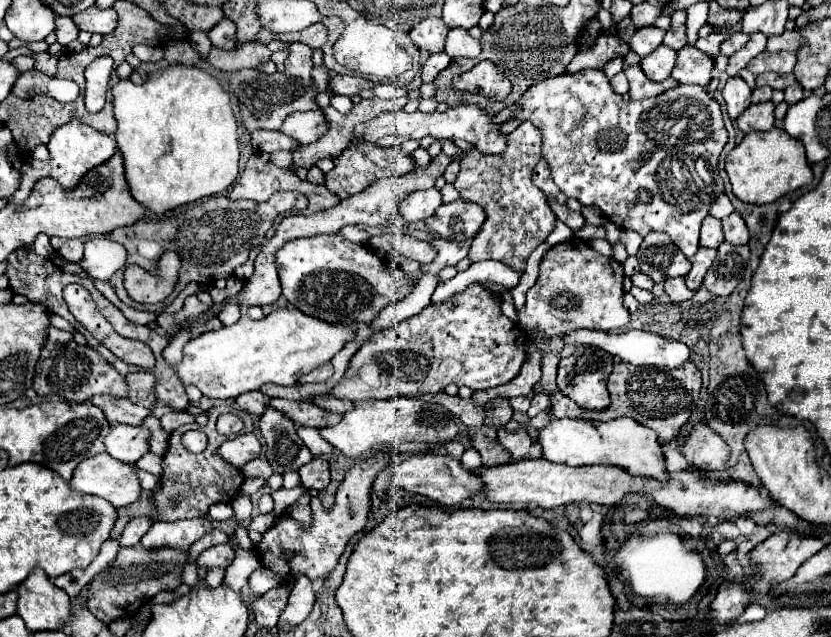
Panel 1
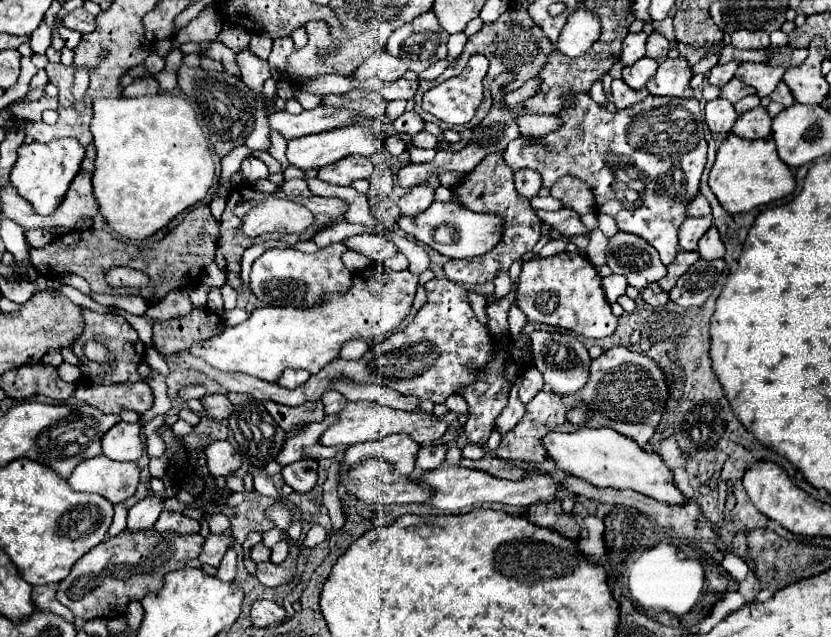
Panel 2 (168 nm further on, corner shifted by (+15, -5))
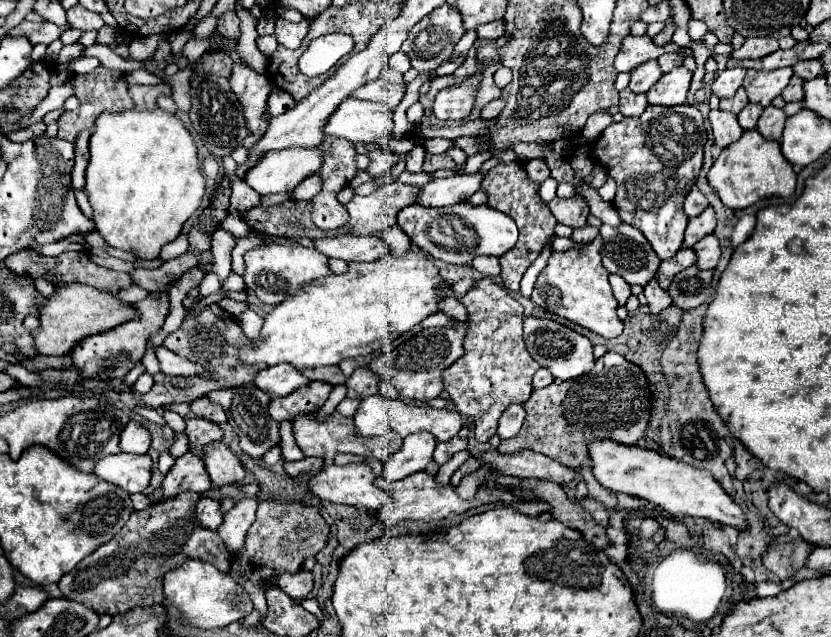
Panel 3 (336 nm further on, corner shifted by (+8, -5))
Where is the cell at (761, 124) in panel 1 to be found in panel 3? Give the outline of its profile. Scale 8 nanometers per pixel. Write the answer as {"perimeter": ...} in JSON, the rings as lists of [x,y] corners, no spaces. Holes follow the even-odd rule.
{"perimeter":[[[766,106],[756,128],[758,132],[764,136],[764,138],[772,138],[772,140],[778,140],[782,136],[782,128],[784,128],[784,120],[786,120],[786,114],[780,110],[780,108],[774,108],[774,106]]]}

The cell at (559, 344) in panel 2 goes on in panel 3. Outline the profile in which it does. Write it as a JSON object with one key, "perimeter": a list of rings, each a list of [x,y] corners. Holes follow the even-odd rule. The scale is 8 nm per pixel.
{"perimeter":[[[524,318],[524,338],[526,338],[526,346],[528,346],[528,352],[532,354],[532,358],[542,368],[548,368],[552,372],[552,376],[560,382],[580,378],[582,374],[588,374],[594,368],[592,342],[586,336],[574,332],[572,328],[558,324],[556,320]]]}

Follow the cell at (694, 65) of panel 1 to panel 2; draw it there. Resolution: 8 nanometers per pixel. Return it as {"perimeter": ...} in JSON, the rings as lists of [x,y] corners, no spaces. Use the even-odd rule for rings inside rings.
{"perimeter":[[[685,58],[677,60],[665,60],[655,76],[647,82],[647,92],[653,96],[677,96],[683,98],[685,88],[689,86],[689,80],[693,78],[693,72],[689,68],[689,62]]]}

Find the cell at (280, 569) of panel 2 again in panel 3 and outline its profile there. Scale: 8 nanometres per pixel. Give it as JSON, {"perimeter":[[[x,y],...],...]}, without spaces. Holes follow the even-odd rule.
{"perimeter":[[[298,570],[294,574],[280,572],[278,588],[284,590],[290,598],[304,598],[312,590],[312,574],[308,570]]]}

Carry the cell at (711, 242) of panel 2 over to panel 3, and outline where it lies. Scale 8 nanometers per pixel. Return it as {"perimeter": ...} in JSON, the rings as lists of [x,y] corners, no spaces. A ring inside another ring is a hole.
{"perimeter":[[[714,234],[704,236],[704,238],[694,246],[694,250],[696,250],[696,254],[698,254],[696,264],[698,264],[698,268],[704,268],[704,270],[714,268],[714,266],[718,264],[718,260],[720,260],[720,254],[722,254],[722,252],[720,252],[720,242],[716,240]]]}

